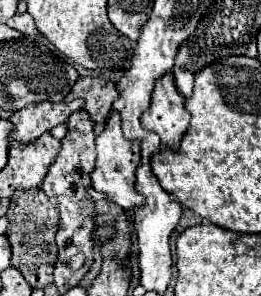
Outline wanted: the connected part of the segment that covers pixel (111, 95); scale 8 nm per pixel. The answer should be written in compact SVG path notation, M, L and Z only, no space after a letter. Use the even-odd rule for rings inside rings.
M79 79L65 99L67 101L77 99L77 97L85 99L85 111L91 115L91 119L95 123L105 123L105 119L109 117L111 105L117 99L117 95L119 95L119 91L117 91L113 81L101 85L99 79L95 79L95 81Z

